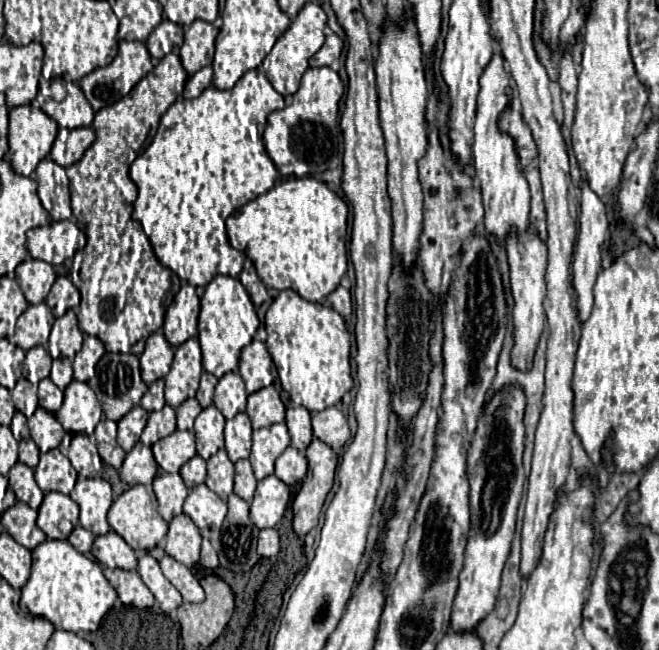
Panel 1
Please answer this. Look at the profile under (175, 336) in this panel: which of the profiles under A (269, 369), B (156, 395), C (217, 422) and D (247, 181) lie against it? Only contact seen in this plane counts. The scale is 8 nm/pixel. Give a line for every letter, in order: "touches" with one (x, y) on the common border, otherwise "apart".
A: apart
B: apart
C: apart
D: touches (191, 284)

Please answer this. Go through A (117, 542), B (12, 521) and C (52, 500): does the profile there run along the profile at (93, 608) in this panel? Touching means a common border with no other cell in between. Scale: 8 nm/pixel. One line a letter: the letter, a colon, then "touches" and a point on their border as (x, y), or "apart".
A: touches (99, 563)
B: touches (39, 543)
C: touches (56, 538)

